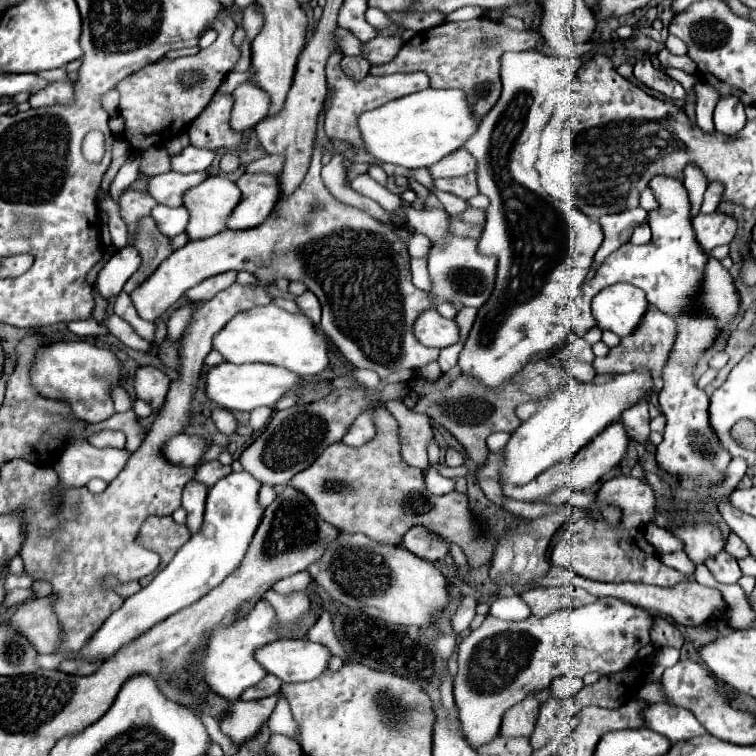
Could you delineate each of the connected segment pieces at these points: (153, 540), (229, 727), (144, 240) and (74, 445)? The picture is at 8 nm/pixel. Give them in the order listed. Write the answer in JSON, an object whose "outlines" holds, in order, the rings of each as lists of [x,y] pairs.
{"outlines":[[[[152,516],[144,520],[144,526],[140,528],[138,534],[140,546],[160,554],[162,560],[158,570],[162,570],[172,560],[172,554],[176,554],[176,550],[184,542],[188,542],[188,538],[190,538],[190,530],[186,526],[176,524],[172,516]]],[[[276,694],[276,696],[262,698],[262,700],[250,700],[250,702],[238,700],[238,702],[234,702],[230,712],[222,718],[224,722],[220,722],[220,728],[236,744],[244,744],[244,742],[252,740],[254,736],[260,734],[260,730],[268,722],[272,710],[276,708],[278,698],[280,696]]],[[[150,216],[144,218],[144,222],[140,222],[140,232],[136,234],[136,248],[142,256],[142,264],[126,282],[126,294],[132,294],[148,276],[152,276],[154,270],[162,264],[162,260],[168,258],[168,254],[172,252],[168,238],[156,230],[156,224]]],[[[70,442],[54,470],[60,476],[60,486],[84,486],[92,478],[112,482],[126,466],[132,454],[118,448],[96,448],[88,442]]]]}

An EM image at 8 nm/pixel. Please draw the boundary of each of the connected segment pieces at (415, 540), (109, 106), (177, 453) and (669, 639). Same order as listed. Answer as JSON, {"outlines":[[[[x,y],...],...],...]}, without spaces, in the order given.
{"outlines":[[[[412,526],[402,538],[402,546],[412,554],[430,562],[444,560],[450,550],[450,544],[442,536],[436,536],[424,526]]],[[[108,90],[108,94],[104,94],[104,98],[100,98],[100,100],[102,100],[104,110],[110,116],[114,116],[118,112],[118,92],[116,90]]],[[[178,434],[172,442],[168,442],[168,446],[164,446],[164,458],[168,458],[168,462],[176,462],[178,466],[194,466],[208,448],[210,442],[200,436]]],[[[654,618],[650,636],[652,636],[652,646],[656,646],[656,648],[662,648],[662,646],[682,648],[682,644],[684,644],[684,638],[678,632],[678,628],[664,618]]]]}

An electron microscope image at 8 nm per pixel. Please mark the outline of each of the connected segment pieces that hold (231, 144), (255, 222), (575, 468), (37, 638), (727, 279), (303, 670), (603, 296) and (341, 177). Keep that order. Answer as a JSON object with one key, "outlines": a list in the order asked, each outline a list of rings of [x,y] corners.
{"outlines":[[[[214,94],[208,108],[188,128],[190,144],[196,148],[208,148],[212,152],[240,148],[242,132],[236,132],[230,126],[232,104],[234,104],[232,96]]],[[[244,172],[236,184],[242,190],[242,200],[234,208],[234,212],[228,218],[230,230],[242,230],[260,226],[268,214],[274,210],[276,202],[280,200],[280,182],[278,174],[266,174],[266,172]]],[[[616,422],[612,426],[608,426],[602,434],[598,434],[588,446],[584,446],[572,460],[564,460],[552,468],[548,468],[546,472],[542,472],[540,476],[536,476],[532,482],[524,484],[524,486],[512,486],[512,484],[502,484],[502,492],[514,500],[522,500],[522,502],[536,502],[538,498],[544,498],[546,494],[562,488],[562,486],[570,486],[570,488],[592,488],[606,472],[612,470],[612,466],[616,466],[624,456],[626,456],[626,446],[628,446],[628,436],[624,432],[622,422]]],[[[32,598],[24,602],[14,616],[10,618],[10,626],[32,642],[38,654],[52,654],[56,644],[62,640],[60,624],[56,614],[52,614],[52,598]]],[[[710,258],[706,264],[706,278],[700,294],[700,304],[716,318],[716,324],[718,324],[718,336],[712,348],[724,350],[726,340],[724,340],[722,328],[728,326],[728,322],[732,322],[732,318],[736,316],[740,308],[740,300],[738,300],[730,272],[716,258]]],[[[278,640],[262,646],[256,660],[268,674],[278,676],[282,682],[306,682],[318,678],[332,658],[324,644],[302,640]]],[[[612,284],[592,302],[594,318],[602,330],[612,330],[620,338],[634,334],[648,312],[646,294],[630,284]]],[[[334,154],[332,160],[322,168],[322,180],[324,180],[324,186],[332,192],[334,198],[338,198],[340,202],[348,204],[348,206],[354,206],[354,208],[360,208],[360,210],[366,210],[368,214],[372,214],[374,218],[382,220],[382,222],[390,222],[390,214],[372,198],[368,196],[362,196],[358,194],[356,190],[352,190],[352,186],[348,184],[346,180],[346,174],[344,174],[344,168],[342,168],[342,162],[344,162],[344,156],[342,154]]]]}

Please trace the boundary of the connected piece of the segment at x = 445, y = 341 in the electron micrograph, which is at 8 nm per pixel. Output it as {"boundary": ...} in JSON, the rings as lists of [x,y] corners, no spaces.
{"boundary":[[[426,310],[418,316],[414,324],[414,334],[420,338],[424,346],[446,348],[458,342],[458,324],[454,320],[446,320],[436,310]]]}

